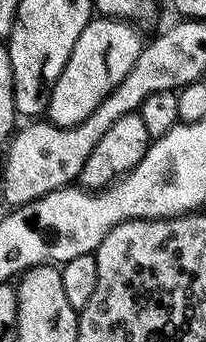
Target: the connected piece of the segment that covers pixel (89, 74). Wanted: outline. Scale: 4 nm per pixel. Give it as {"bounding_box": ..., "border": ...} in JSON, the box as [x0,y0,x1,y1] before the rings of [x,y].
{"bounding_box":[46,17,145,127],"border":[[[95,17],[85,25],[85,29],[81,29],[81,37],[77,37],[77,45],[73,45],[73,53],[69,53],[69,61],[65,61],[65,69],[61,69],[61,77],[57,77],[51,90],[46,113],[50,123],[58,127],[81,125],[81,121],[85,121],[85,117],[89,117],[89,113],[93,113],[93,109],[97,109],[97,105],[101,105],[101,101],[105,101],[105,97],[109,97],[109,93],[113,93],[113,89],[121,85],[125,73],[133,69],[137,57],[143,52],[145,39],[144,36],[139,36],[139,31],[135,27],[138,26],[131,21]]]}

